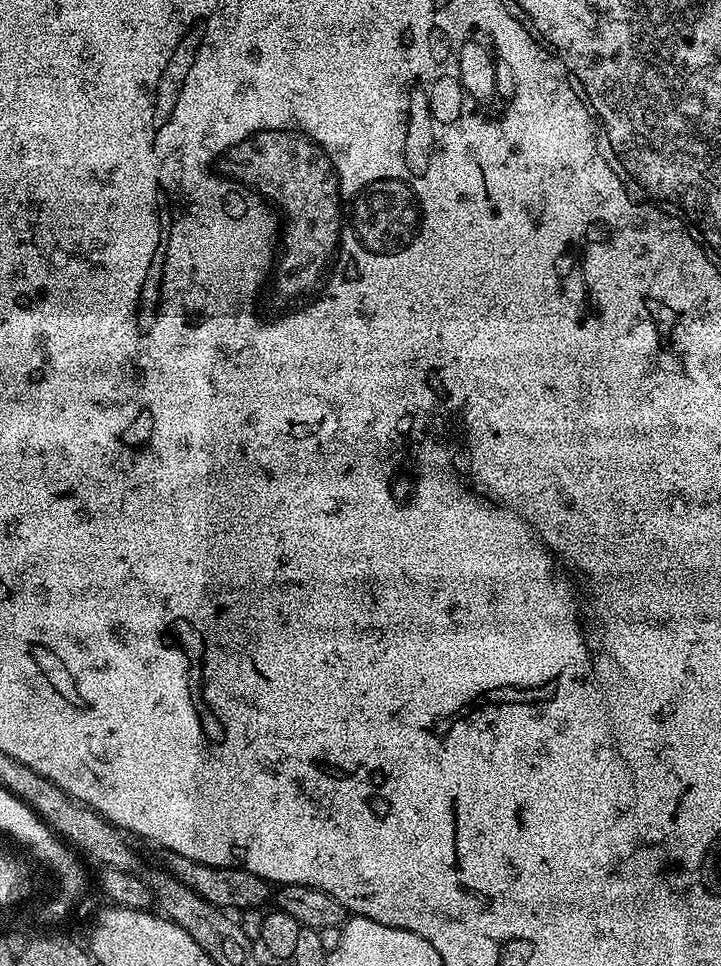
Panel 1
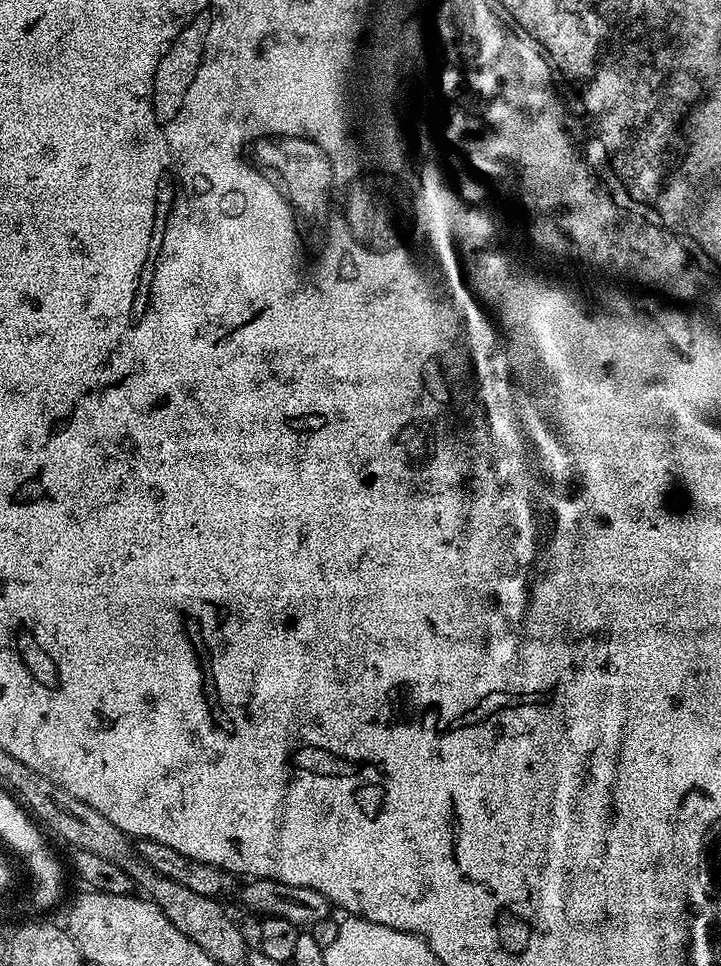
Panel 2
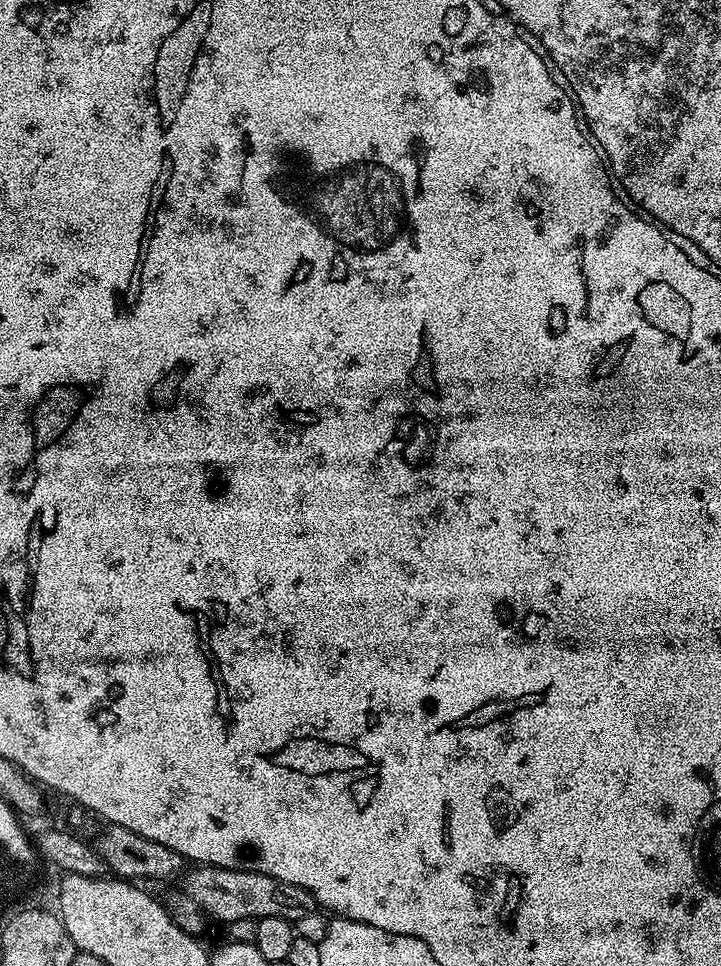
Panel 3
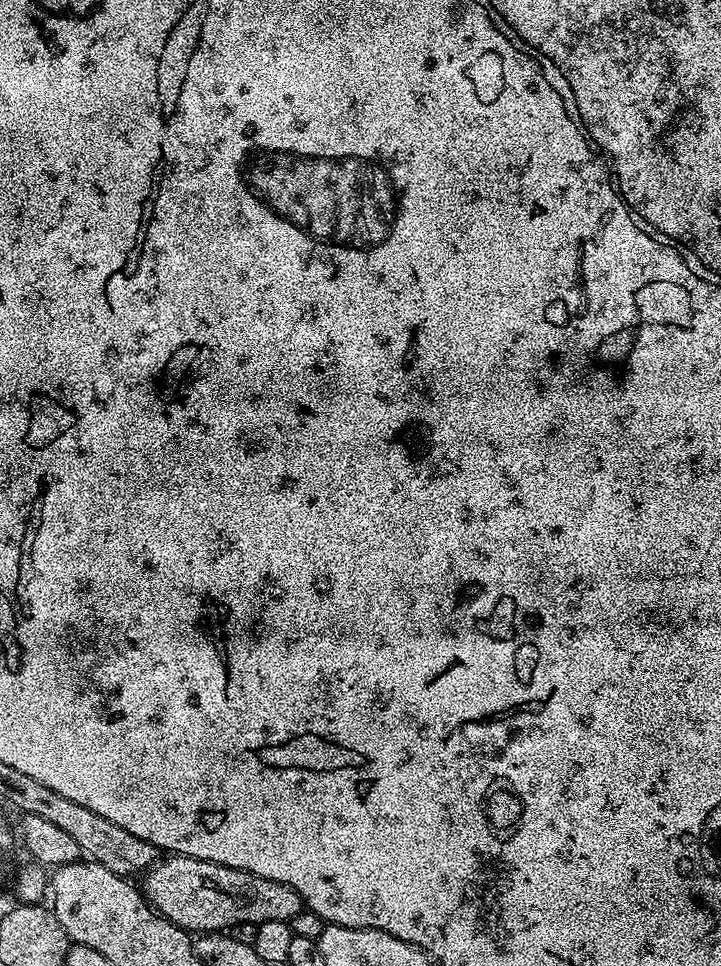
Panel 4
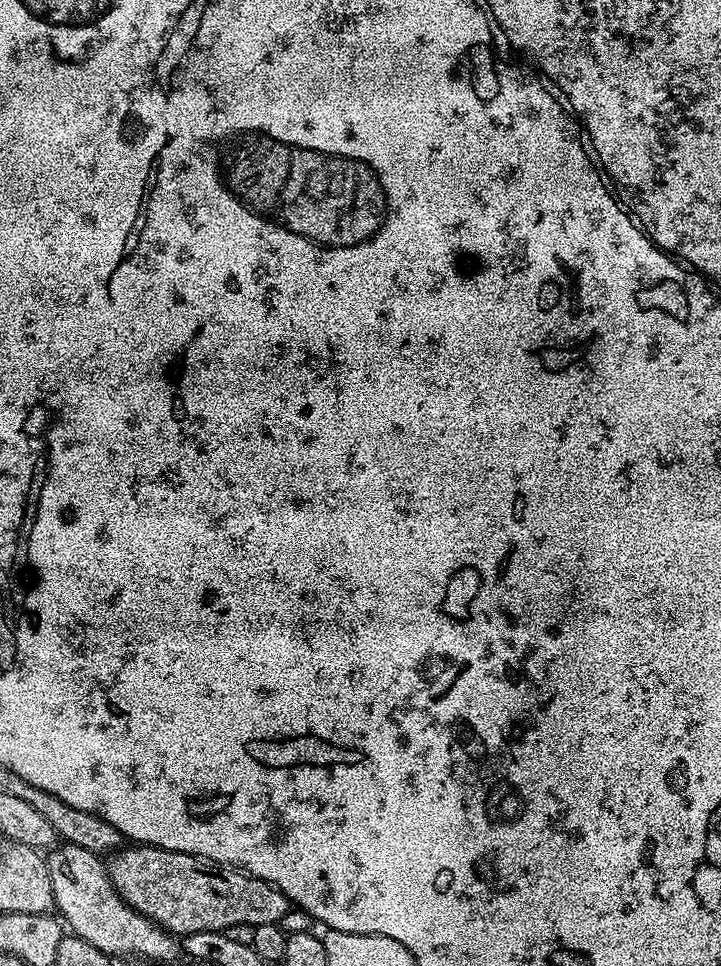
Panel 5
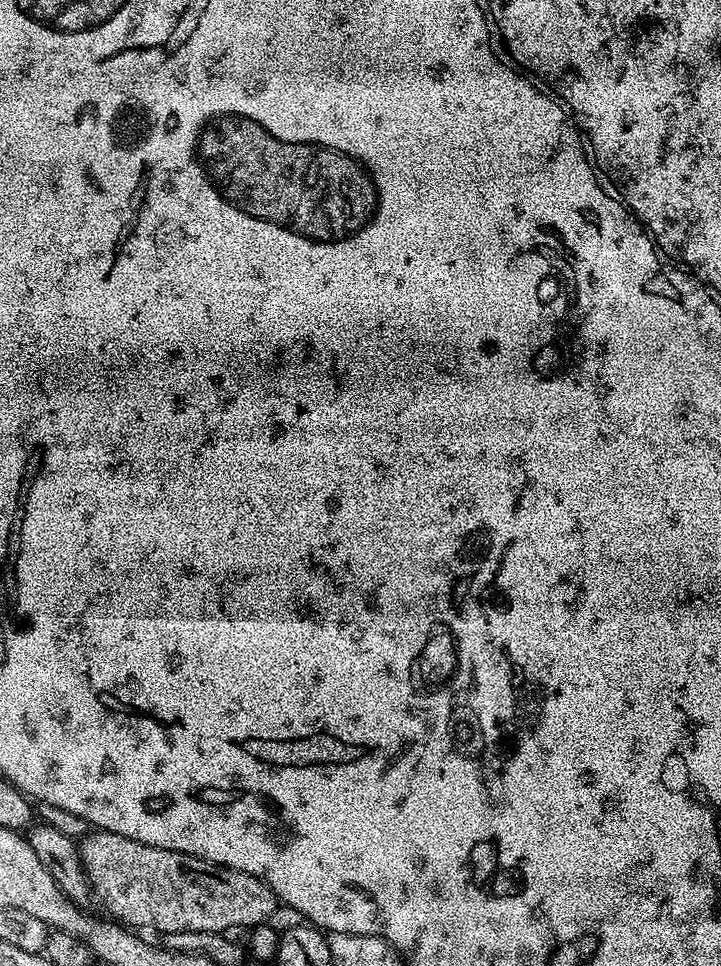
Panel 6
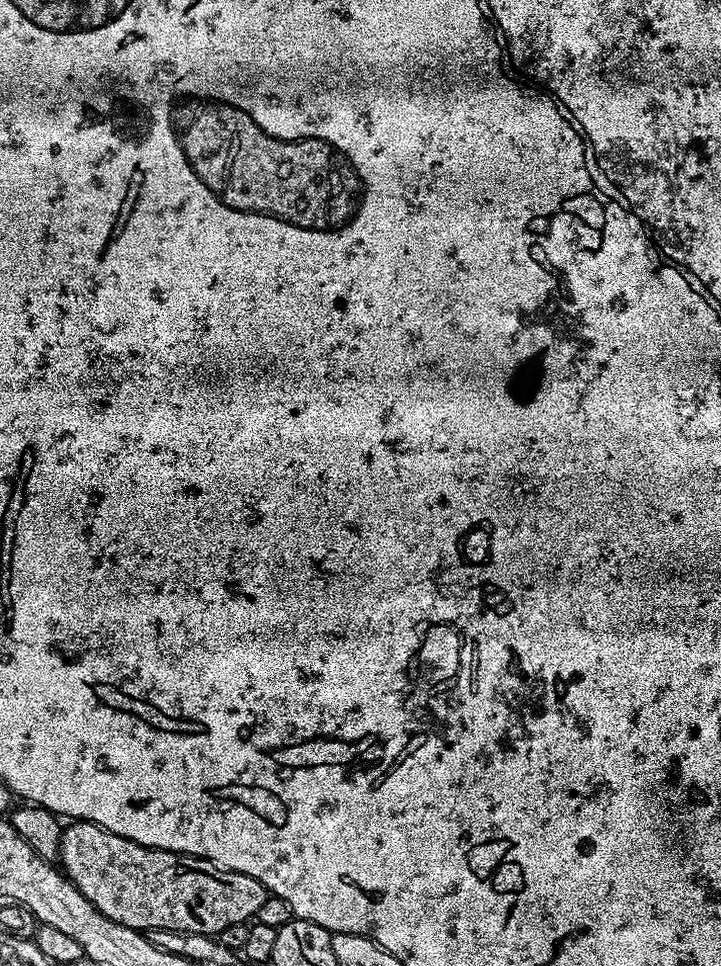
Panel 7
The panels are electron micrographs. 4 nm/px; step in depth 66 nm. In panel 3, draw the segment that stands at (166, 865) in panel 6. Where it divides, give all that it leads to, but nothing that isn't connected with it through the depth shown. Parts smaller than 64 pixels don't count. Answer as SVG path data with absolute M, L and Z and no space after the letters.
M200 866L195 869L197 872L189 871L187 899L196 904L204 911L205 917L221 920L221 925L228 925L230 922L238 922L238 918L250 918L258 921L262 918L277 916L295 922L311 912L317 911L316 899L312 897L302 886L287 884L281 880L270 878L261 872L241 872L238 868L213 868L211 866Z

